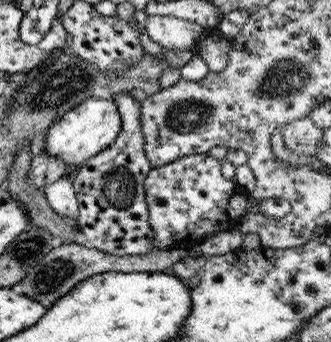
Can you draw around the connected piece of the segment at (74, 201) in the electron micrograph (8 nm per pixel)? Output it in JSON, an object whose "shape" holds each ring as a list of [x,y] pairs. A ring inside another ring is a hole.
{"shape":[[[71,173],[61,176],[57,181],[45,184],[42,189],[52,210],[55,210],[63,220],[77,219],[79,202],[75,195],[75,187]]]}

